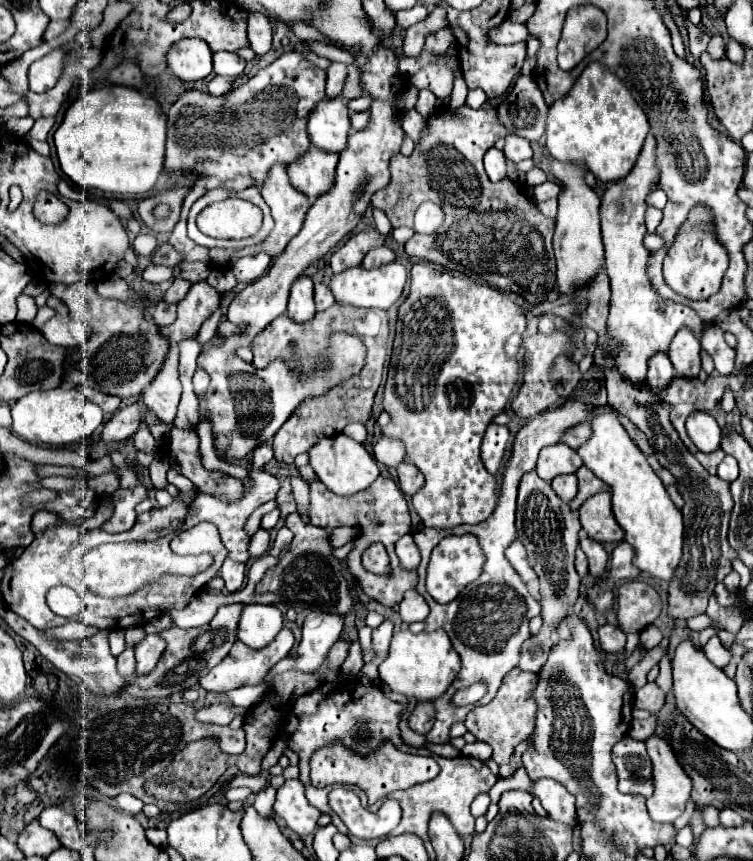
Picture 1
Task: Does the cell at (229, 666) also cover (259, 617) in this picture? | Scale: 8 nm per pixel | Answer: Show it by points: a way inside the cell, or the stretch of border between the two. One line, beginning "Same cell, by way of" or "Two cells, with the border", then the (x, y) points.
Two cells, with the border (238, 639), (243, 644), (258, 650), (273, 642), (277, 634), (284, 627)

